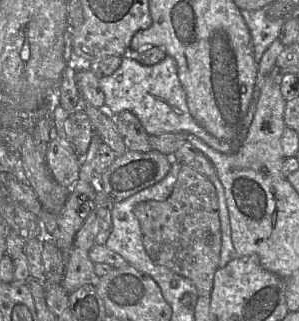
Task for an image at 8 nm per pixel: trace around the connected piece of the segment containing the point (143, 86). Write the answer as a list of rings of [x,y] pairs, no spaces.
[[[133,54],[123,56],[120,67],[112,75],[100,78],[99,83],[104,93],[104,109],[113,116],[123,111],[133,113],[149,136],[188,133],[219,152],[230,154],[236,151],[231,144],[211,135],[192,117],[186,93],[178,78],[176,61],[170,56],[166,55],[162,61],[151,66],[142,65]]]

